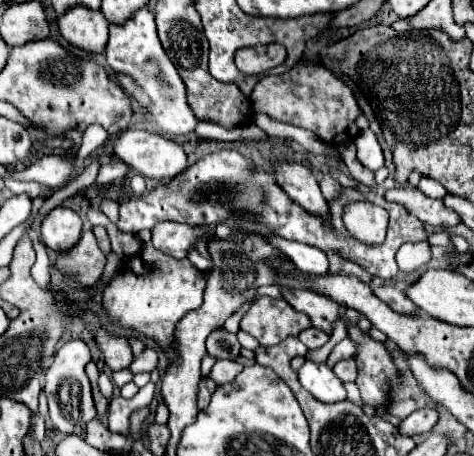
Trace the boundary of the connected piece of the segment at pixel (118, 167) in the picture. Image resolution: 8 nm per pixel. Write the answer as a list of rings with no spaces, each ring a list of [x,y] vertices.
[[[111,161],[107,165],[101,165],[99,169],[99,175],[97,175],[97,181],[99,183],[113,183],[115,179],[123,179],[127,173],[129,173],[129,165],[123,163],[123,161]]]

